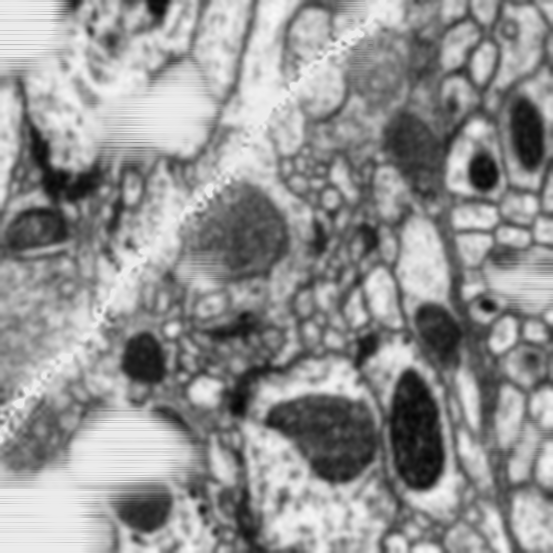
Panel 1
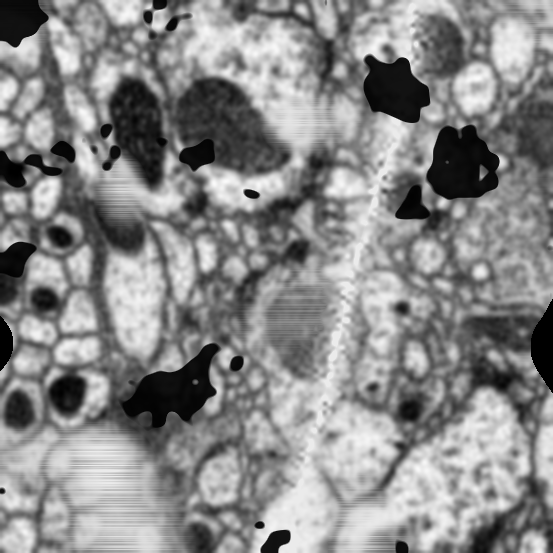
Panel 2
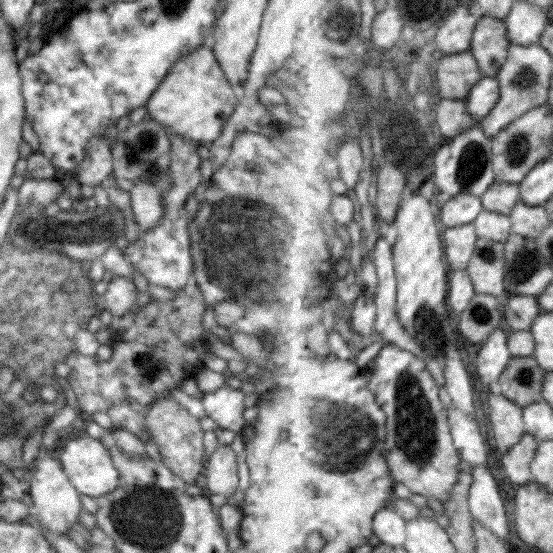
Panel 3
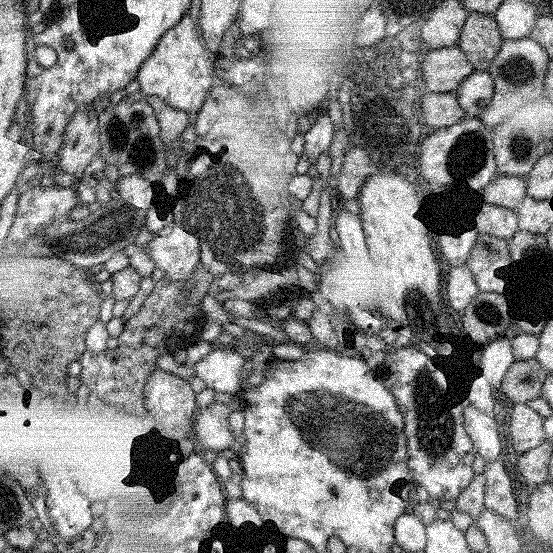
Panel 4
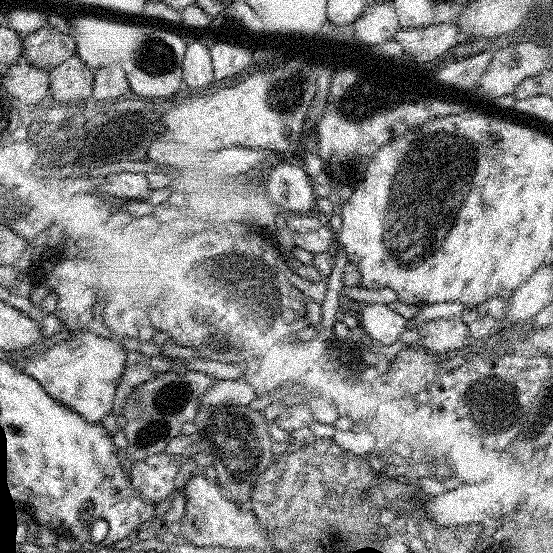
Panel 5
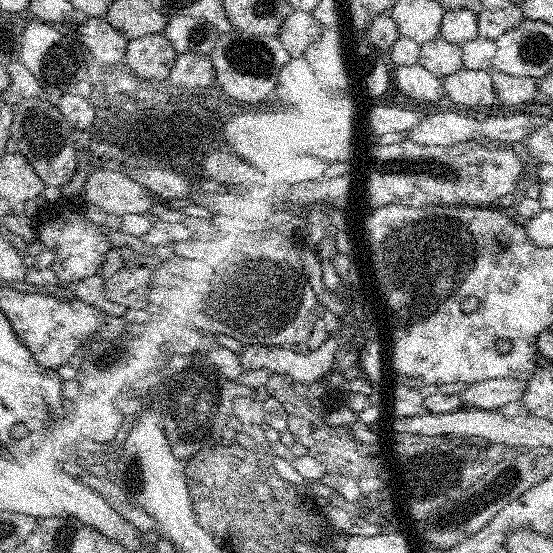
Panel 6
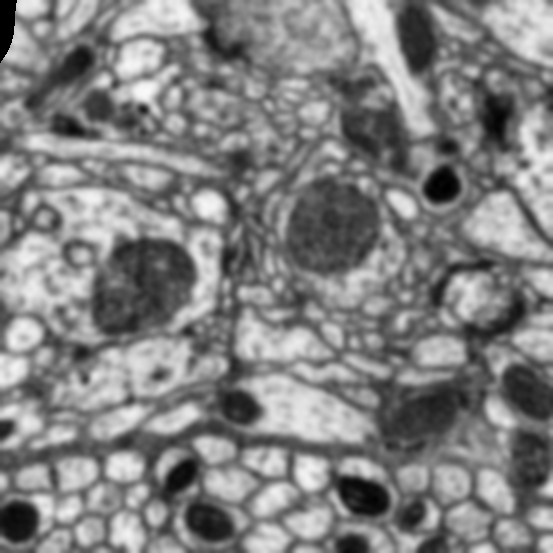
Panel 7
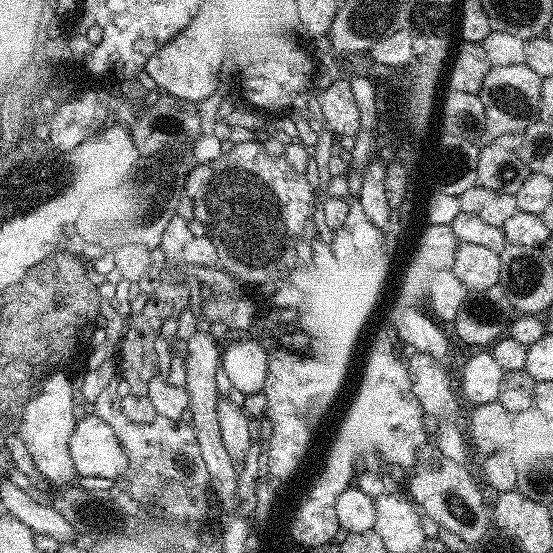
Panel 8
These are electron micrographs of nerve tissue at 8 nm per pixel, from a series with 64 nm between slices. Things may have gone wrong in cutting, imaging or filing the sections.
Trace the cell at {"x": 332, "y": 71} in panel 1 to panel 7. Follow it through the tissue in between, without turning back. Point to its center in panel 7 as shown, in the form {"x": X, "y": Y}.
{"x": 440, "y": 349}

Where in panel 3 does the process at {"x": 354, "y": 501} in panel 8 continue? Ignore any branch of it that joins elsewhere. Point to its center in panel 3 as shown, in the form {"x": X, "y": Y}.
{"x": 389, "y": 527}

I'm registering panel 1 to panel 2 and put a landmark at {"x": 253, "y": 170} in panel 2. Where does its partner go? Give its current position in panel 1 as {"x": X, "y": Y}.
{"x": 303, "y": 398}

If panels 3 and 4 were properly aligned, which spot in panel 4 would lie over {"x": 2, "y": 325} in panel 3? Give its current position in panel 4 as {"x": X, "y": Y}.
{"x": 16, "y": 329}

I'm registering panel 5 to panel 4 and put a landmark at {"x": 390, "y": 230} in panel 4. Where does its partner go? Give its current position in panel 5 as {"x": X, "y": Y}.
{"x": 227, "y": 121}

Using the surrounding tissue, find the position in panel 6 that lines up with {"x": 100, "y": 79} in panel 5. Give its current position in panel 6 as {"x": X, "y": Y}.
{"x": 181, "y": 63}

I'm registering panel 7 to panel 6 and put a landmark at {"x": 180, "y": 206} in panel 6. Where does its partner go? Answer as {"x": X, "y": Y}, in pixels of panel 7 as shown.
{"x": 387, "y": 357}

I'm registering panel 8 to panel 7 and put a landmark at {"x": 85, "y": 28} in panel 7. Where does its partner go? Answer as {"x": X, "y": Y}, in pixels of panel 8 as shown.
{"x": 63, "y": 516}

